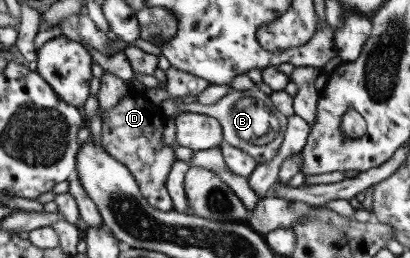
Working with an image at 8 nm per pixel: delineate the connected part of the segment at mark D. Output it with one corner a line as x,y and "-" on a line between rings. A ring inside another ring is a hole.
131,91
123,98
119,98
117,104
104,113
100,119
101,147
129,170
147,205
162,213
171,212
174,207
167,193
165,181
176,157
173,154
173,145
170,147
163,143
163,127
167,117
161,108
151,103
143,93

